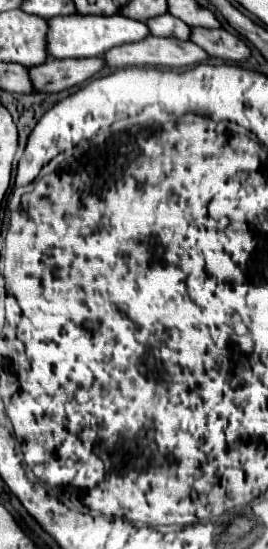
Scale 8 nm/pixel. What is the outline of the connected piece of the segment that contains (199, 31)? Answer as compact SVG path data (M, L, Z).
M193 28L191 40L197 42L203 50L207 50L209 56L221 58L221 60L247 60L251 58L251 48L235 34L231 34L225 28L211 30L211 28Z

